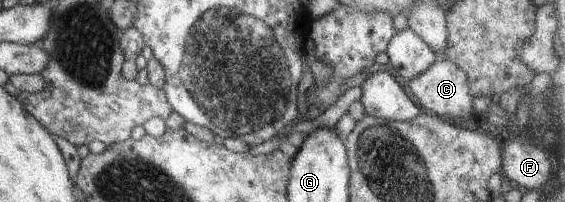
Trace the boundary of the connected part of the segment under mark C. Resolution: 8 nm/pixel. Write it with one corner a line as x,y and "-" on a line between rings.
440,58
434,61
426,70
423,70
419,75
416,75
408,82
412,96
416,98
416,102
430,110
434,115
441,118
449,119
456,116
464,116
473,114
471,90
467,81
466,73
458,68
448,58

